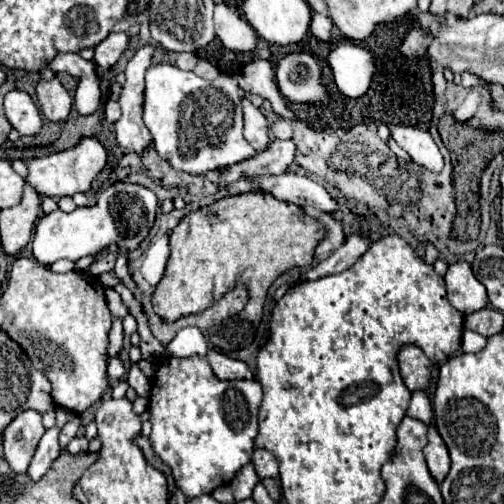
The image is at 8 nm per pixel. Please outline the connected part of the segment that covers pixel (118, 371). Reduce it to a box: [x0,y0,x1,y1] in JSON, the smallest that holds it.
[109,356,127,378]

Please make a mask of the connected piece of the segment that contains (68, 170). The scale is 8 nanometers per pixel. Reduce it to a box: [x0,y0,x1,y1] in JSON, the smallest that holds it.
[27,136,107,198]

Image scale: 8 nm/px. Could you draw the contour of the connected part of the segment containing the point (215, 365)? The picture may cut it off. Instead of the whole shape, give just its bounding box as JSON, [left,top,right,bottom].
[207,350,253,380]

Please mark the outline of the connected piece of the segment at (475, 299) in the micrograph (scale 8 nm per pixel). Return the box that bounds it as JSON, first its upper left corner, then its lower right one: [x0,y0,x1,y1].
[445,260,487,314]

